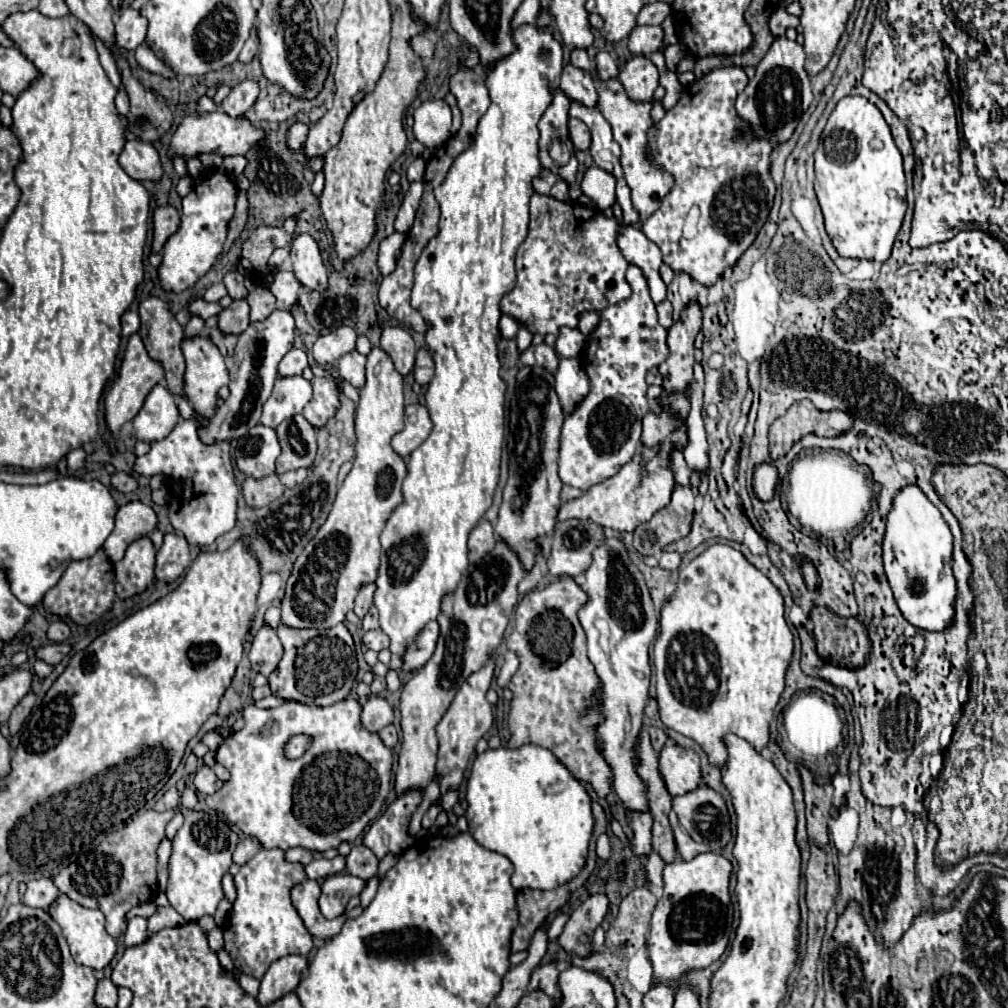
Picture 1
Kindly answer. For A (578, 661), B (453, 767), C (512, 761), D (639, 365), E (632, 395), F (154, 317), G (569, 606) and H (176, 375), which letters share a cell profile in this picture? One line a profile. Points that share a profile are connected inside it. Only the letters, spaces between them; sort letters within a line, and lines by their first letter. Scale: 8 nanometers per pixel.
A G
B
C
D E
F H

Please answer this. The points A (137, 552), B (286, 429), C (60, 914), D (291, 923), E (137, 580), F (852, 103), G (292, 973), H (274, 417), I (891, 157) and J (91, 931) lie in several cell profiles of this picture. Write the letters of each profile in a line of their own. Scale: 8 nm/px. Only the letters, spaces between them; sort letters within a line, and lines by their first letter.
A E
B
C J
D
F I
G
H

